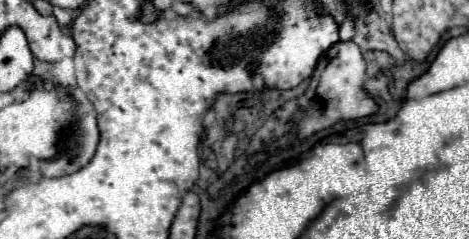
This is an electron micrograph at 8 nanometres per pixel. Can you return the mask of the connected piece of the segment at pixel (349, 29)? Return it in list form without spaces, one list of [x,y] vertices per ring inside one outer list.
[[[351,16],[343,20],[343,24],[339,26],[339,34],[341,34],[341,40],[351,40],[355,36],[355,20]]]

